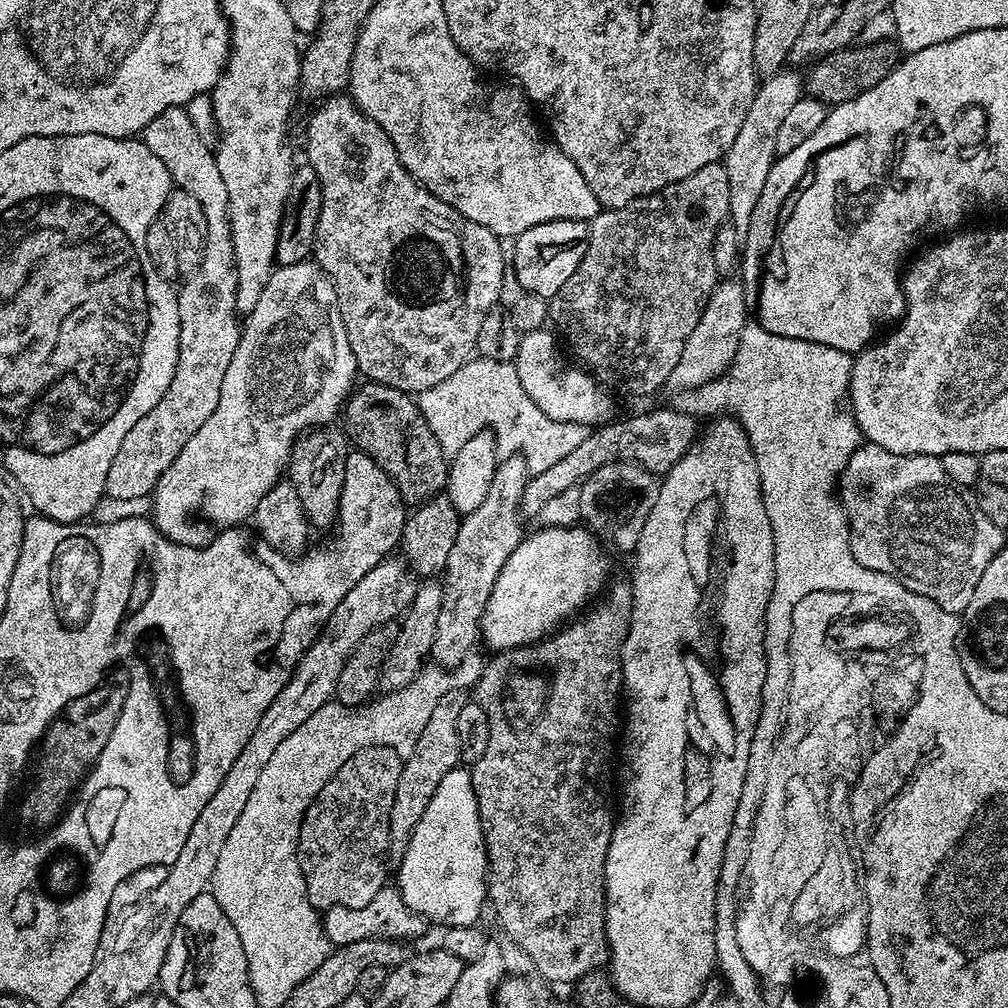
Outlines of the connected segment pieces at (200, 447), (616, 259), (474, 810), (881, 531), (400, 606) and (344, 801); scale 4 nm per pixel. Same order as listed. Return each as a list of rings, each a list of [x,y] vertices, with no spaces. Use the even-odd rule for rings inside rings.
[[[305,262],[295,264],[294,266],[286,266],[285,268],[277,267],[275,271],[276,273],[265,282],[264,289],[262,289],[262,284],[262,287],[259,289],[259,292],[261,291],[260,297],[258,292],[252,305],[252,311],[247,313],[246,319],[243,321],[240,341],[234,350],[234,358],[230,358],[230,366],[226,366],[226,374],[222,378],[222,390],[218,394],[218,406],[214,406],[210,418],[206,418],[206,422],[202,422],[202,426],[193,434],[190,442],[186,442],[186,446],[182,446],[178,458],[174,458],[172,465],[161,474],[160,481],[155,486],[154,512],[156,508],[156,516],[154,515],[154,520],[157,525],[168,526],[172,524],[176,516],[174,515],[175,512],[180,512],[184,508],[184,492],[189,492],[192,495],[193,502],[196,504],[200,504],[204,500],[205,506],[212,508],[212,512],[216,516],[232,516],[237,512],[240,516],[251,517],[254,508],[244,498],[249,498],[256,493],[265,493],[265,485],[274,484],[272,483],[273,477],[278,480],[281,479],[284,463],[290,460],[292,456],[292,443],[313,426],[331,425],[335,421],[332,419],[335,416],[337,419],[341,415],[344,402],[348,399],[354,385],[357,383],[358,369],[356,367],[356,359],[350,350],[350,338],[346,334],[346,326],[342,322],[342,314],[338,306],[338,298],[336,297],[336,288],[332,285],[331,280],[328,279],[328,275],[315,262]]]
[[[717,162],[702,166],[690,178],[682,178],[670,186],[666,186],[662,191],[655,192],[649,196],[639,196],[637,200],[630,201],[621,208],[605,208],[599,212],[588,224],[588,245],[586,254],[582,262],[578,262],[578,270],[566,278],[562,290],[558,294],[550,297],[548,305],[548,314],[551,323],[556,323],[555,331],[562,337],[566,343],[572,347],[572,352],[589,369],[597,373],[605,372],[608,376],[616,376],[612,384],[616,388],[625,388],[628,392],[637,392],[640,396],[648,396],[651,392],[659,390],[663,384],[671,377],[672,368],[682,358],[682,346],[686,346],[686,338],[690,338],[694,326],[698,325],[698,320],[703,312],[704,304],[708,301],[708,295],[716,288],[718,283],[718,273],[716,271],[716,262],[718,259],[716,233],[722,224],[729,219],[730,210],[730,182],[726,182],[726,170],[723,163]]]
[[[457,766],[438,782],[430,802],[421,818],[424,820],[424,878],[394,878],[395,887],[411,912],[417,912],[425,921],[432,920],[439,926],[457,928],[458,926],[473,926],[480,916],[480,911],[486,908],[488,895],[488,851],[484,849],[484,835],[480,829],[478,802],[472,785],[472,774],[467,767]]]
[[[865,443],[848,457],[838,481],[838,499],[846,517],[846,535],[854,558],[870,570],[893,576],[906,590],[938,602],[942,610],[963,614],[966,606],[970,606],[970,598],[974,598],[982,574],[986,574],[986,566],[1005,547],[1006,540],[1002,529],[994,526],[975,502],[970,503],[969,497],[967,500],[960,492],[963,491],[945,474],[937,457],[903,456]]]
[[[385,559],[374,570],[368,571],[347,592],[346,598],[335,607],[334,614],[319,631],[315,642],[304,652],[291,680],[279,692],[278,698],[266,708],[260,720],[280,720],[280,724],[284,724],[284,728],[288,728],[291,733],[296,730],[310,713],[333,699],[345,658],[356,649],[356,643],[376,627],[395,621],[412,603],[416,589],[415,583],[412,584],[413,577],[403,561],[392,559]]]
[[[372,744],[368,748],[358,750],[358,754],[354,754],[354,758],[350,758],[346,762],[342,762],[342,766],[338,771],[330,778],[330,782],[326,782],[326,786],[322,786],[322,790],[314,798],[314,802],[308,805],[306,814],[304,815],[304,821],[300,823],[300,836],[296,839],[296,858],[300,861],[300,873],[302,878],[306,882],[306,894],[308,895],[308,901],[311,902],[312,907],[317,910],[335,910],[341,906],[348,906],[353,903],[352,900],[356,896],[356,887],[360,887],[364,891],[365,897],[373,896],[378,890],[378,883],[376,884],[376,876],[372,872],[368,872],[368,868],[372,868],[379,862],[380,856],[380,843],[385,843],[388,834],[388,819],[390,818],[390,806],[394,802],[394,794],[396,793],[396,787],[398,786],[398,778],[402,774],[402,766],[404,760],[393,748],[386,746],[378,746]]]

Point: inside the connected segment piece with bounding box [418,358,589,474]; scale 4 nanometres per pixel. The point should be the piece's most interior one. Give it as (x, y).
(483, 394)

